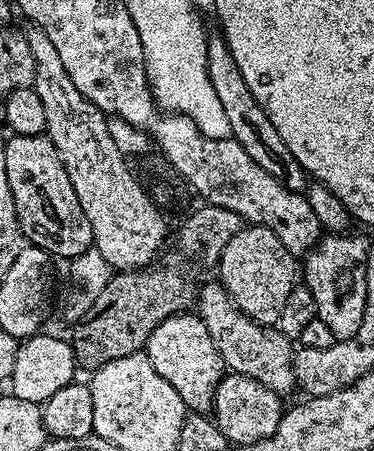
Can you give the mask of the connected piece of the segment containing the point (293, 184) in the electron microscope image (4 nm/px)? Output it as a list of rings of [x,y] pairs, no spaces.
[[[219,33],[209,34],[206,45],[206,65],[210,73],[210,85],[214,85],[218,102],[222,104],[226,117],[230,117],[228,127],[232,131],[232,138],[238,141],[238,145],[242,145],[242,149],[246,149],[246,153],[250,153],[250,161],[254,161],[254,165],[262,165],[262,169],[266,169],[266,173],[270,173],[274,181],[286,185],[288,191],[303,192],[310,182],[308,172],[302,169],[302,165],[298,165],[294,153],[286,149],[286,141],[278,137],[278,129],[270,125],[270,117],[266,117],[254,93],[250,93],[245,79],[242,78],[239,65],[234,62],[234,57],[230,57],[230,49],[226,45],[224,36]]]

